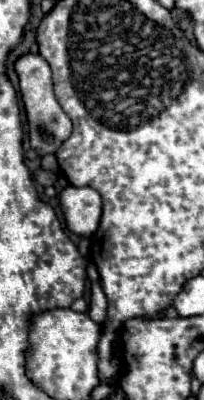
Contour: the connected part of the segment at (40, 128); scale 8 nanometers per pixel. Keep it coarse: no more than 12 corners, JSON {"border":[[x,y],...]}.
{"border":[[42,55],[16,61],[30,147],[54,153],[72,133]]}

